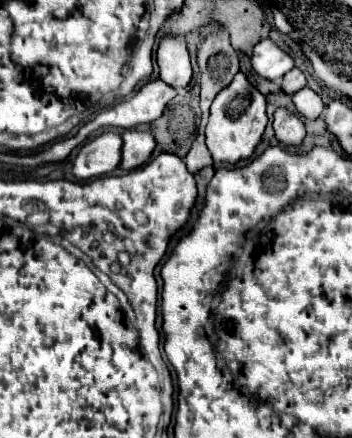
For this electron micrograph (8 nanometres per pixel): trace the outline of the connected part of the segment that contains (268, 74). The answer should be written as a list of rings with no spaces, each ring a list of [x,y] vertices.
[[[262,40],[254,46],[254,52],[250,56],[250,66],[254,74],[258,74],[260,78],[276,82],[288,70],[294,68],[294,60],[284,50],[280,50],[272,40]]]

